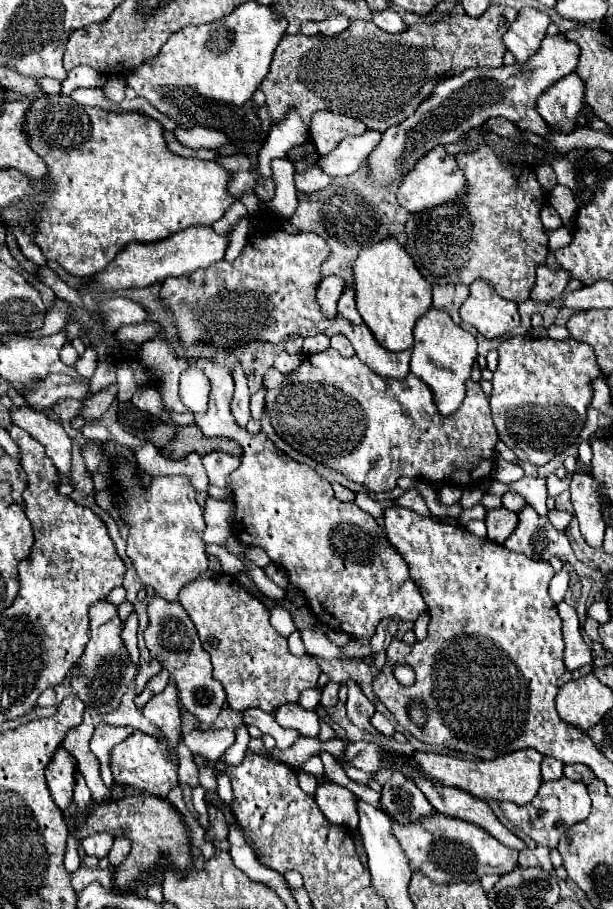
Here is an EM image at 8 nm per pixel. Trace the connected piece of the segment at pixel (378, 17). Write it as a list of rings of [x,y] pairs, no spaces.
[[[388,8],[384,12],[376,12],[376,14],[372,14],[372,18],[374,18],[374,22],[376,22],[376,26],[380,30],[386,30],[390,34],[396,34],[396,32],[404,32],[406,30],[406,24],[402,22],[400,14],[396,10],[392,10],[392,8]]]

